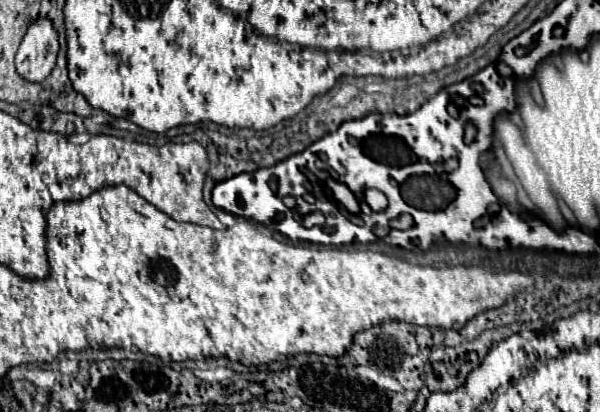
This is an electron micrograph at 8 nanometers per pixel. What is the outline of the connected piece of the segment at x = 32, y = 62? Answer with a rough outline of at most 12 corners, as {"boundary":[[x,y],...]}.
{"boundary":[[47,18],[33,22],[17,50],[17,72],[43,82],[59,40]]}

